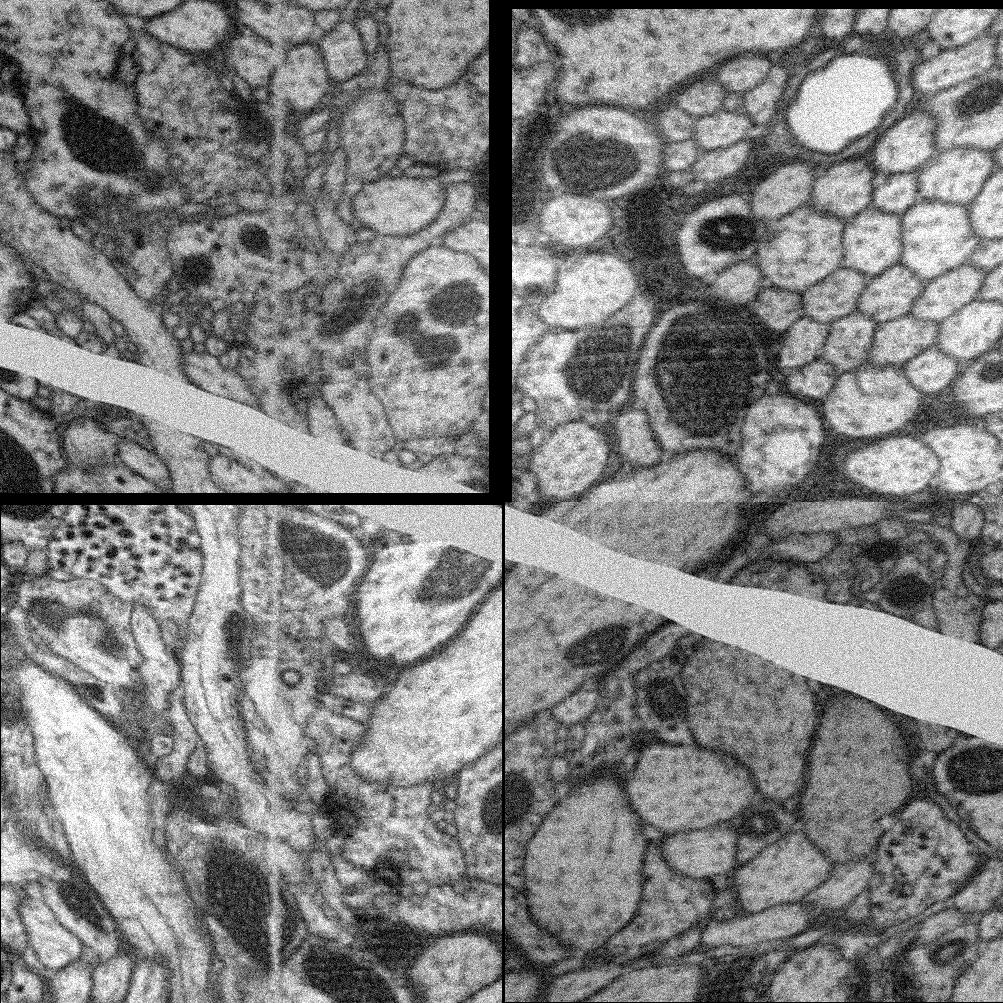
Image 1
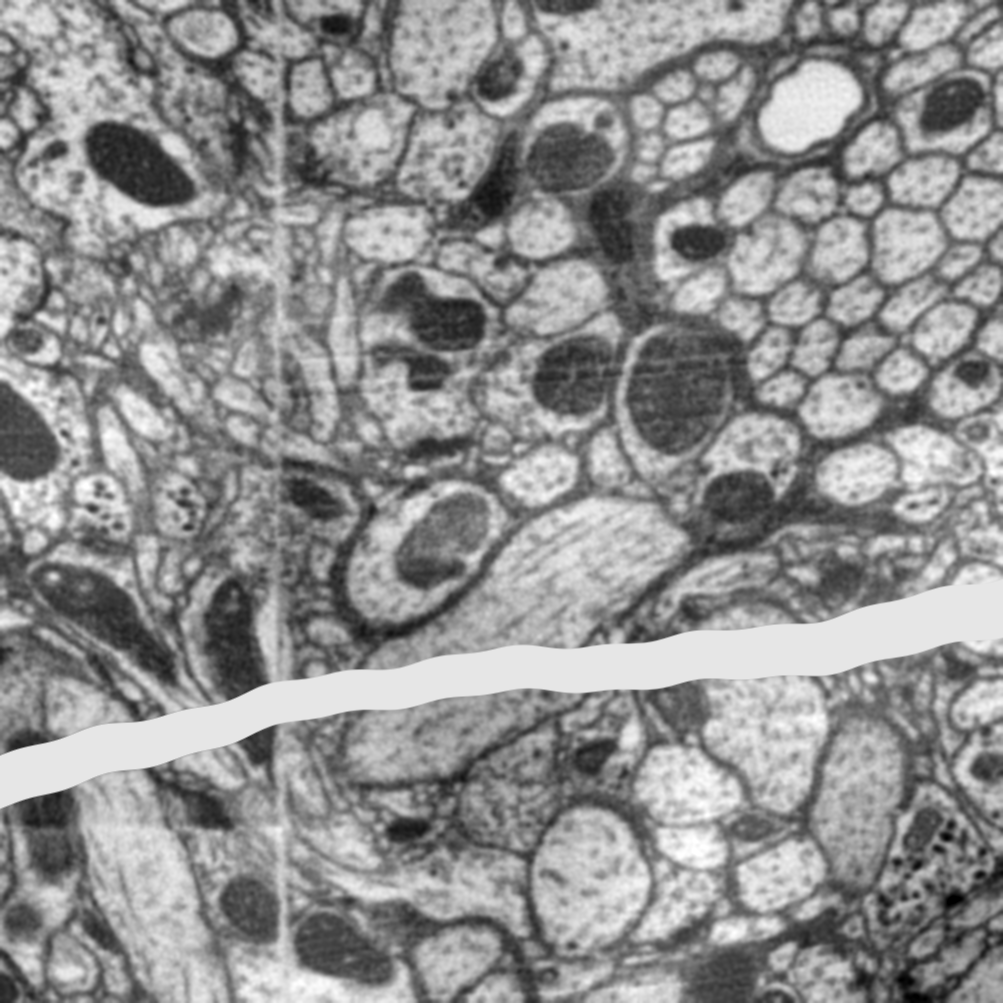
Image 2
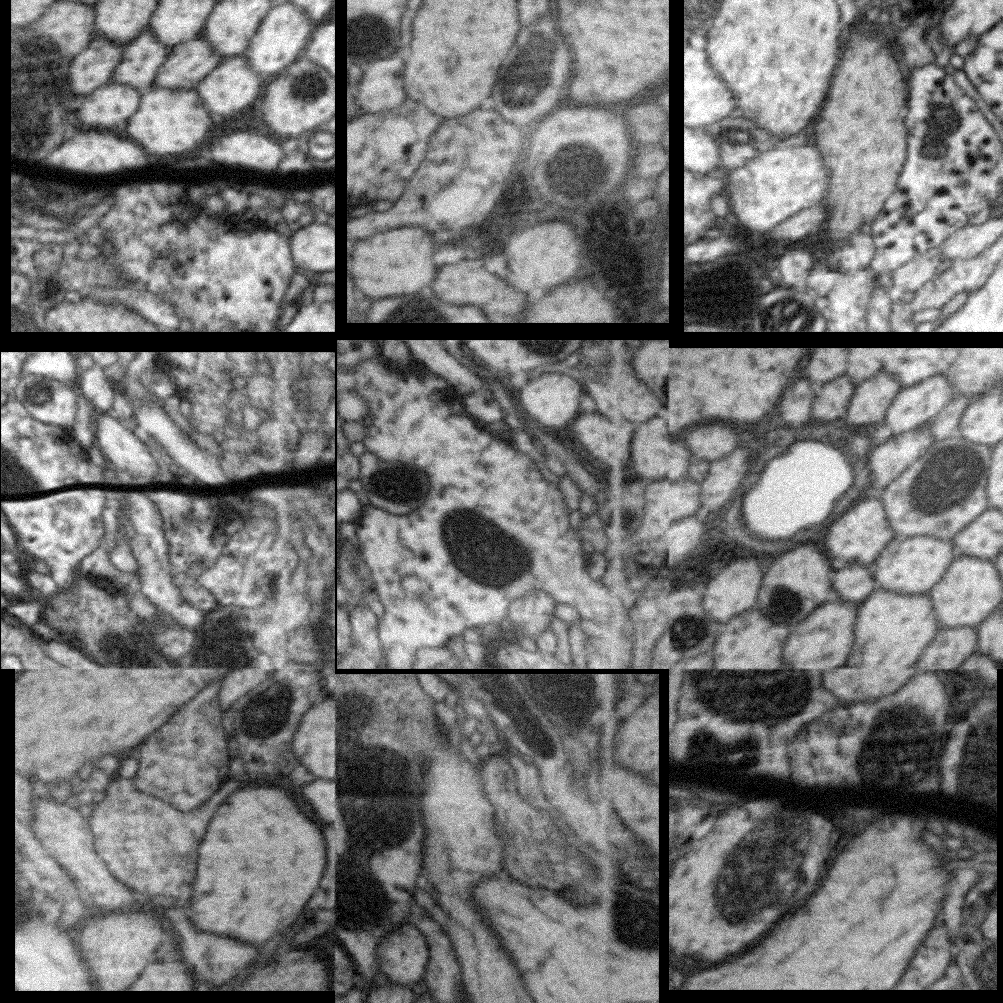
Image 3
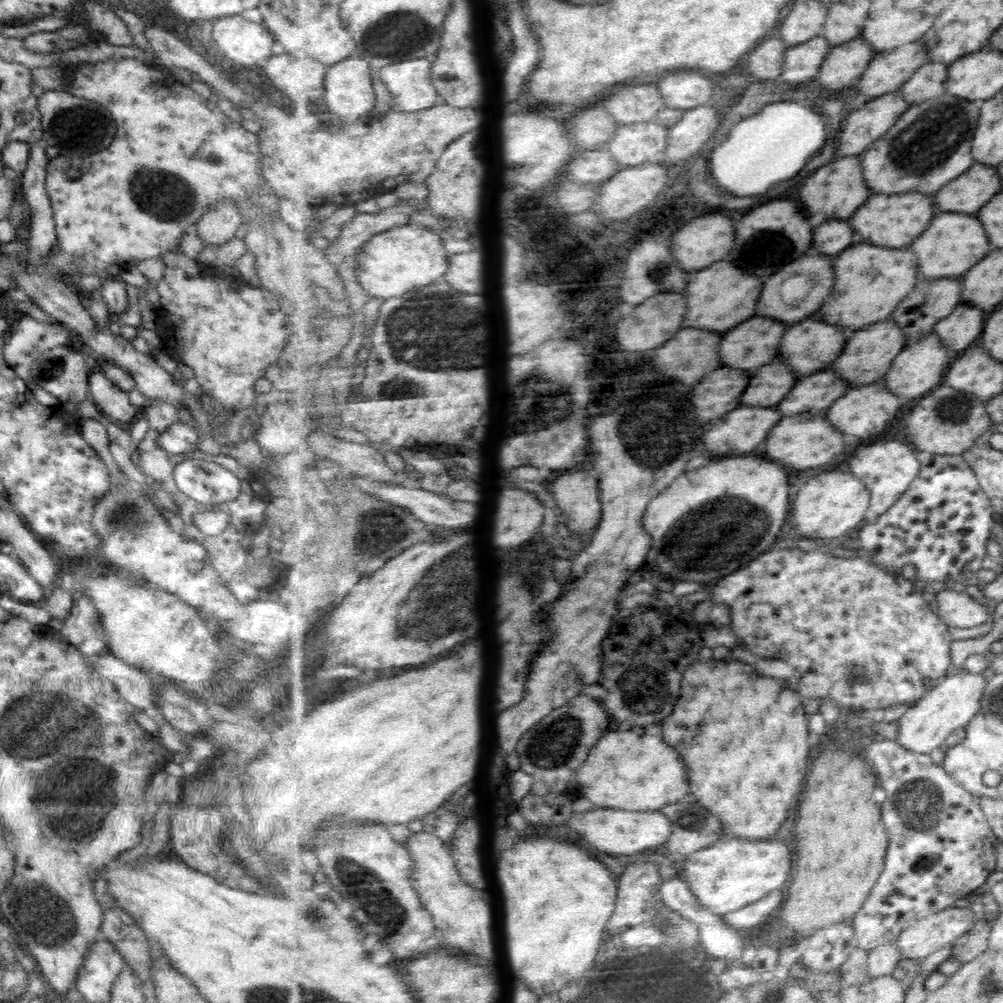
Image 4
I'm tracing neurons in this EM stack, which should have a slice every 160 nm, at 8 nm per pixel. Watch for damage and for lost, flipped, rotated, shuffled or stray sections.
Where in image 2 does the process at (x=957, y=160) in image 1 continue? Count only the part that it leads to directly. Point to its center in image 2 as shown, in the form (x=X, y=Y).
(x=925, y=182)

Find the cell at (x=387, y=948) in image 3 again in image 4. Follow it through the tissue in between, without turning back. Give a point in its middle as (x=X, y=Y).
(x=95, y=979)

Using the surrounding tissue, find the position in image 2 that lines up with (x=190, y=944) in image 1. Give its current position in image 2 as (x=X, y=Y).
(x=197, y=946)

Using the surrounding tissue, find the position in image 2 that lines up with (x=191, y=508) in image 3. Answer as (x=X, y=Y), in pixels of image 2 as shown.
(x=186, y=486)

